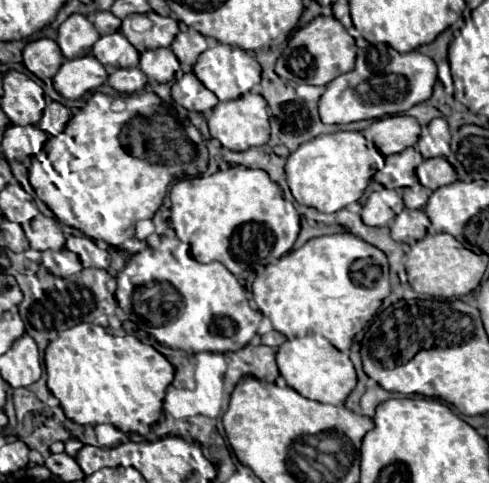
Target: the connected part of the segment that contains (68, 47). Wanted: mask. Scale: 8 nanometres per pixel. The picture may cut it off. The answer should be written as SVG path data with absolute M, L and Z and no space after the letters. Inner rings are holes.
M72 14L58 30L58 46L66 58L88 56L98 38L100 34L82 14Z

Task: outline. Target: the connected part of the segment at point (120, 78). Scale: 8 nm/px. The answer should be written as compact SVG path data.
M116 68L110 78L110 86L122 94L132 94L140 92L146 86L146 76L142 74L140 68Z

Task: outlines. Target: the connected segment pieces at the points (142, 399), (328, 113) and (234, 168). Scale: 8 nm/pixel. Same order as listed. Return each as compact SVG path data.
M78 324L58 334L54 342L48 344L44 354L48 388L60 400L66 418L76 424L112 424L122 432L138 432L146 436L152 424L162 414L162 400L166 388L174 378L174 366L152 346L140 342L136 336L112 336L106 328L96 324Z
M378 44L378 48L368 46L364 50L358 50L356 66L352 72L346 72L346 74L334 78L326 86L326 90L320 98L320 118L324 124L350 124L356 120L372 120L372 118L382 118L388 114L406 112L412 106L420 104L432 96L432 88L434 88L436 78L438 78L438 72L436 72L434 60L416 52L416 50L400 54L390 46L380 46L380 44Z
M221 161L219 169L212 175L205 172L191 178L179 180L170 189L169 223L182 242L190 244L192 256L202 262L222 262L234 276L252 270L256 264L272 264L280 256L292 250L300 232L300 216L295 205L284 200L282 190L262 169L246 168L242 165Z

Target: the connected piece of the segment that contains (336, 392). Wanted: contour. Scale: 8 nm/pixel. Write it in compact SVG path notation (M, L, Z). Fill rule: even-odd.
M308 332L302 338L286 338L276 354L276 360L286 384L308 400L322 404L344 404L344 400L356 386L356 370L348 354L334 348L318 332Z

